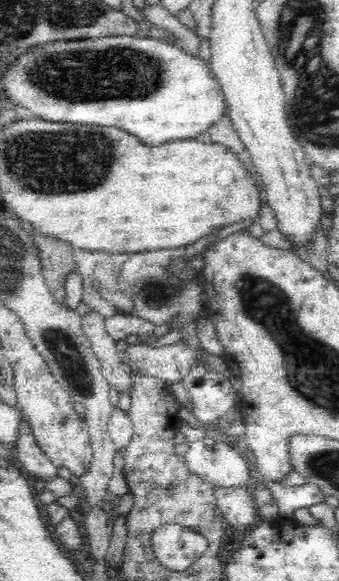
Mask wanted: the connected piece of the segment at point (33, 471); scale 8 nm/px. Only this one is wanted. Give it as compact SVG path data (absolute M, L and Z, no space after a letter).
M20 423L20 437L18 440L18 452L16 454L21 468L28 472L29 478L35 478L41 482L53 482L58 476L58 468L43 456L39 447L35 445L33 437L27 433L27 427Z

